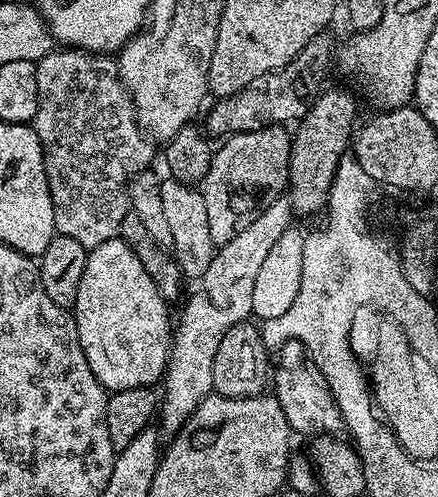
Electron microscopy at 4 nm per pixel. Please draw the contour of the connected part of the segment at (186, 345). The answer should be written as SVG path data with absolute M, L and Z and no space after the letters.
M283 196L267 202L259 210L258 215L239 234L232 236L232 240L228 240L215 249L212 264L208 264L202 277L197 279L195 286L198 287L195 288L194 295L187 300L182 315L179 318L177 315L176 325L172 330L170 356L166 360L166 373L164 375L166 387L160 390L160 418L162 414L160 430L163 435L173 436L177 434L178 429L188 420L188 416L192 416L192 412L213 391L212 360L216 360L216 348L220 348L220 340L224 340L224 332L228 332L228 328L232 328L232 324L240 324L251 317L252 287L263 277L264 259L268 256L272 244L276 244L276 240L280 240L280 236L284 236L284 232L291 229L290 220L294 220L295 216L289 197Z

